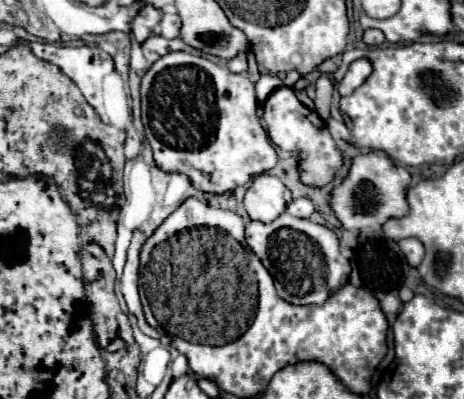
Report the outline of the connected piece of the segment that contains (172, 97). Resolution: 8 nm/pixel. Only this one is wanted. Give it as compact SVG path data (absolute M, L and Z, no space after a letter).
M169 52L165 54L161 60L157 60L157 64L153 64L147 74L143 76L141 80L141 116L143 116L143 126L145 126L145 136L153 148L153 158L155 158L155 164L163 170L163 172L179 172L179 174L185 174L191 178L193 186L197 186L201 192L207 192L207 194L225 194L225 192L231 192L235 190L237 186L243 186L247 184L249 180L253 180L255 176L259 174L265 174L269 172L271 168L275 168L277 164L277 152L265 132L265 128L261 126L259 118L257 118L257 96L255 96L255 84L251 88L251 80L243 74L233 74L229 72L225 66L221 64L215 64L207 58L201 58L201 56L193 56L193 54L187 54L187 52Z

